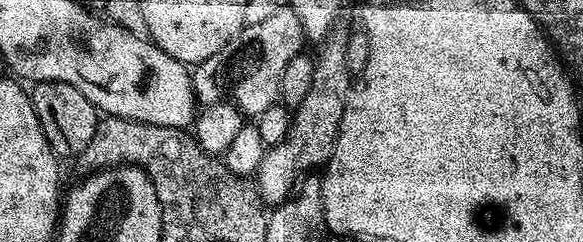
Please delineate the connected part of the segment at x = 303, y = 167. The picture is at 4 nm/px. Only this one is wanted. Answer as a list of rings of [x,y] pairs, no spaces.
[[[340,28],[332,29],[325,41],[318,47],[319,54],[315,58],[313,85],[309,88],[305,100],[294,107],[291,115],[291,127],[281,144],[270,147],[264,153],[257,185],[259,195],[268,207],[274,208],[280,202],[286,202],[289,195],[298,187],[301,179],[314,166],[326,167],[335,147],[335,137],[341,124],[341,116],[345,112],[345,100],[351,91],[353,75],[349,72],[349,64],[345,64],[345,48],[348,31]]]

